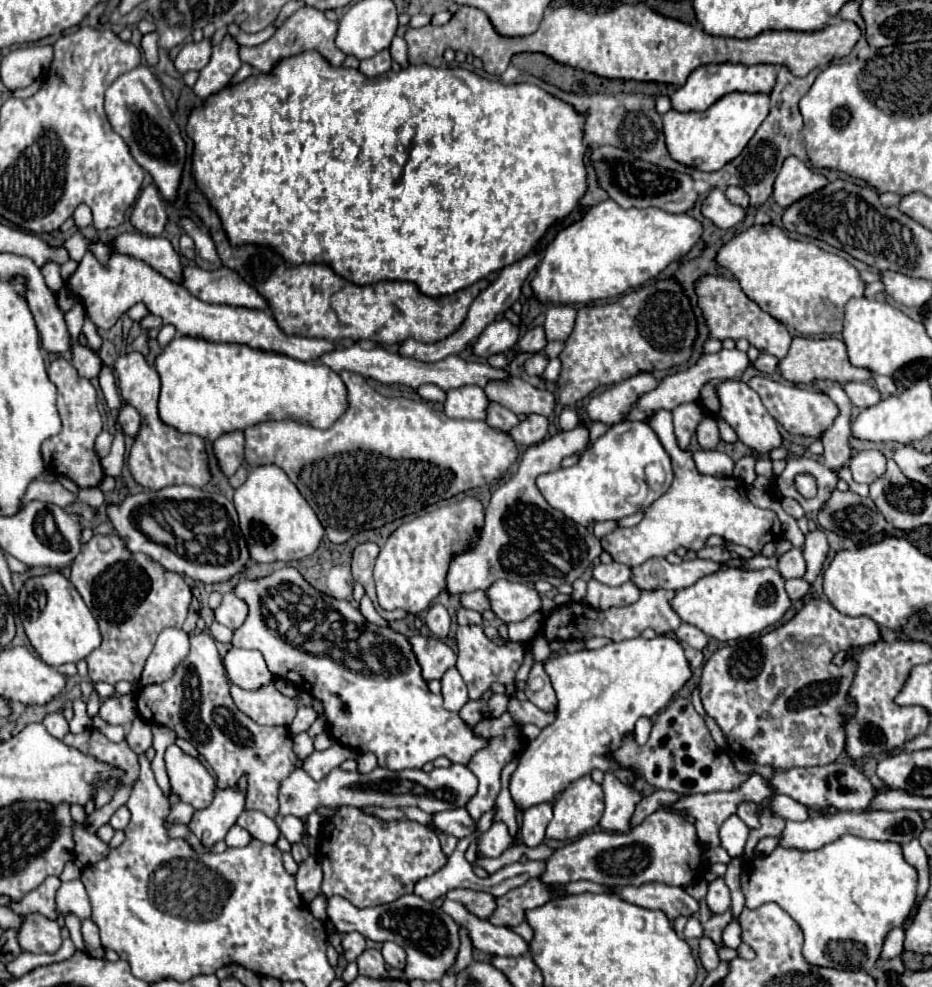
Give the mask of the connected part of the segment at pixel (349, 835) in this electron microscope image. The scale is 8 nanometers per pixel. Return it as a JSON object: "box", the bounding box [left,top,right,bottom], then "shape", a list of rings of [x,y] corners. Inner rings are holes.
{"box":[319,807,447,907],"shape":[[[341,807],[329,817],[327,833],[319,847],[319,861],[323,865],[321,889],[325,897],[341,895],[359,907],[393,903],[393,899],[413,893],[419,879],[433,875],[447,863],[437,835],[427,827],[407,819],[383,821],[357,807]]]}

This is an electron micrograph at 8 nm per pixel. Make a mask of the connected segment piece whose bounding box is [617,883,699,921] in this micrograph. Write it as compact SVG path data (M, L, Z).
M647 883L641 887L617 887L617 895L627 903L635 903L645 909L659 909L669 917L669 921L677 919L677 915L691 917L699 911L699 903L687 895L683 887Z

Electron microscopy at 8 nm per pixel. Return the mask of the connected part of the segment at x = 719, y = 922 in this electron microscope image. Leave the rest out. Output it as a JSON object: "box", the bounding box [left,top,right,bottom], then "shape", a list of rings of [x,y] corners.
{"box":[703,907,733,945],"shape":[[[729,907],[725,913],[711,915],[711,917],[703,923],[703,937],[709,937],[713,943],[723,945],[723,943],[721,943],[721,933],[723,933],[723,929],[725,929],[731,921],[733,921],[731,907]]]}

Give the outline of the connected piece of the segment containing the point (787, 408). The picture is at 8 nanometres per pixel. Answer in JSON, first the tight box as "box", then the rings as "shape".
{"box":[749,377,839,435],"shape":[[[753,377],[749,381],[749,387],[755,389],[763,401],[763,405],[767,407],[767,411],[793,435],[793,433],[801,433],[801,435],[821,435],[823,431],[827,431],[833,421],[837,419],[839,411],[837,405],[825,395],[825,393],[817,393],[817,391],[807,391],[794,384],[786,385],[782,382],[775,381],[769,377]]]}

